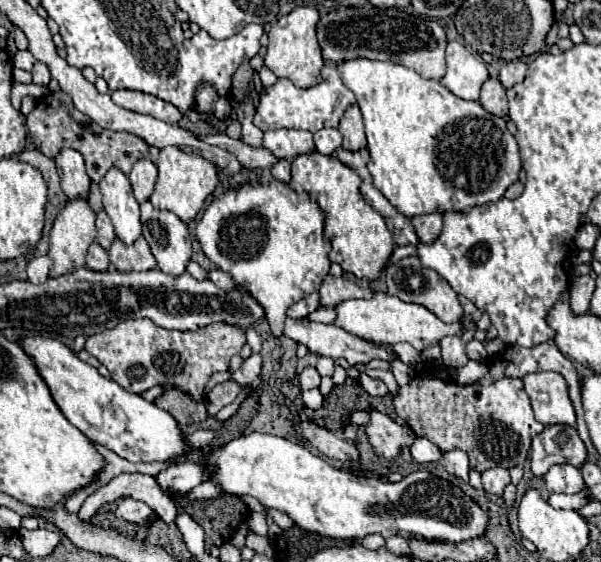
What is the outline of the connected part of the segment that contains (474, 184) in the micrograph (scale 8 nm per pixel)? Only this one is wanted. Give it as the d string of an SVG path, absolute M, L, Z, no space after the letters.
M368 58L344 60L338 64L342 82L354 92L356 104L362 110L374 186L390 200L390 204L412 218L416 214L468 210L476 204L498 202L506 188L518 180L522 160L516 138L508 132L506 120L494 118L478 102L468 102L454 96L438 80L426 80L416 70L394 62L376 62Z

